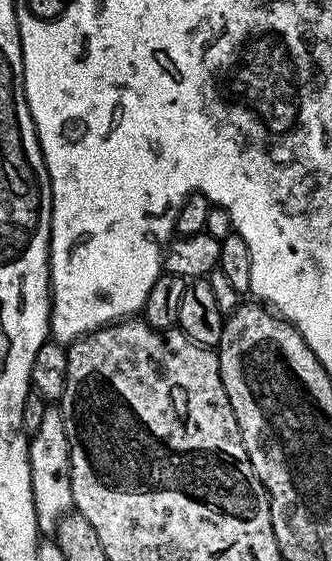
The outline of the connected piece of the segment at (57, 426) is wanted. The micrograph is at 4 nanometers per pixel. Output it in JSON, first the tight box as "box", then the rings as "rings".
{"box":[27,408,73,534],"rings":[[[58,408],[46,410],[41,427],[37,433],[29,437],[27,446],[29,467],[31,468],[31,486],[33,487],[33,503],[35,518],[39,524],[40,534],[54,534],[66,513],[73,509],[73,483],[71,482],[71,456],[69,455],[69,439],[65,435],[63,414]]]}

